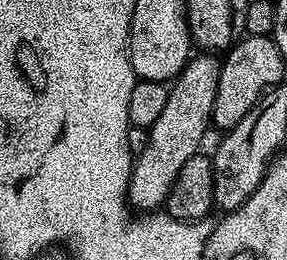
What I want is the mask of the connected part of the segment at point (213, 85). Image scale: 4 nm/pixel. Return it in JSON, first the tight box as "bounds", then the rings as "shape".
{"bounds":[127,53,221,213],"shape":[[[199,53],[199,56],[197,55],[188,58],[183,67],[183,72],[170,84],[165,101],[165,110],[148,130],[145,150],[140,155],[134,156],[131,180],[127,186],[127,199],[134,210],[135,207],[139,210],[136,212],[151,213],[166,204],[169,189],[173,189],[173,181],[177,181],[177,173],[181,173],[181,165],[185,165],[185,161],[189,161],[189,157],[200,154],[202,147],[199,146],[203,143],[203,134],[206,133],[207,127],[212,126],[211,110],[213,109],[213,101],[217,97],[217,81],[219,80],[221,63],[214,54]]]}

